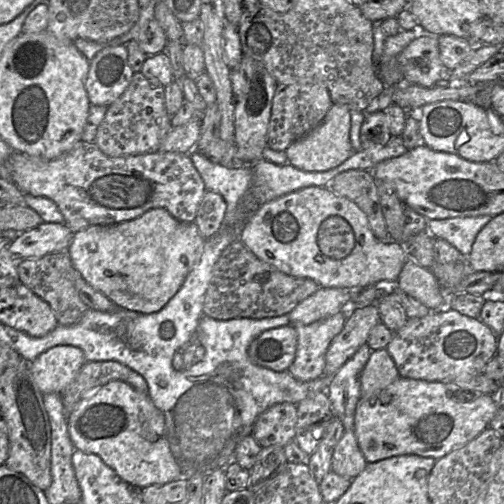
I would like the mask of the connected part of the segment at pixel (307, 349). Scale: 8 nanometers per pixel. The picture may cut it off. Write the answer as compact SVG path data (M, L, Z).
M339 312L309 325L294 325L298 341L294 360L287 369L291 376L299 381L310 381L324 374L327 349L334 337L342 331L347 314L348 312Z

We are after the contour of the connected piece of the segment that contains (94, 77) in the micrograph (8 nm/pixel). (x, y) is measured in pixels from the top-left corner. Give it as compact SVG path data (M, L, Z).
M126 45L102 49L90 61L85 83L90 104L111 105L125 92L133 74Z

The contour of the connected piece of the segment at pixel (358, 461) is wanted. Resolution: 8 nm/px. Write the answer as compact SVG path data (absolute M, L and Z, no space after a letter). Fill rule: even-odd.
M354 429L345 430L334 449L331 470L352 480L365 469L366 465L367 461L358 446Z

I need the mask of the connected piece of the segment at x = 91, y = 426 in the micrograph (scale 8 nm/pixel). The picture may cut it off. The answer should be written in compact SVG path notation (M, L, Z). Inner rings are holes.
M111 381L87 394L68 415L68 432L75 450L98 455L122 480L135 488L182 478L169 447L163 413L154 405L148 393L141 393L123 381Z

